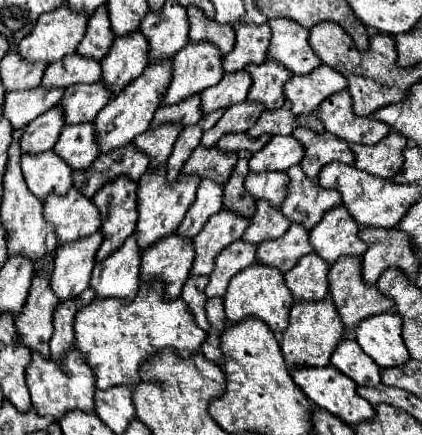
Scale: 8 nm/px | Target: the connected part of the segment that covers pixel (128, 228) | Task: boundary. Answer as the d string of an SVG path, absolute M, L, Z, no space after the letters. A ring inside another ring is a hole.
M118 179L118 183L110 183L110 187L102 187L102 191L94 195L92 201L100 211L100 233L104 237L96 253L96 261L112 255L118 247L122 247L126 237L134 233L134 219L138 219L136 187L138 185L130 183L128 179ZM130 203L134 203L134 207Z

